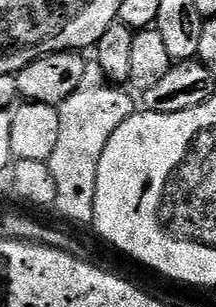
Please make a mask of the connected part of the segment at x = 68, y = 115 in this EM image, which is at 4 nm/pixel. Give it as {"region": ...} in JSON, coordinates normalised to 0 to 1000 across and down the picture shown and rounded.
{"region":[[[426,199],[407,205],[398,238],[380,238],[380,277],[306,329],[287,329],[269,352],[269,472],[250,472],[250,498],[222,515],[231,564],[250,564],[250,603],[269,612],[259,632],[255,684],[278,684],[296,713],[333,726],[421,730],[435,707],[435,629],[454,616],[454,524],[472,524],[472,498],[491,485],[491,459],[528,446],[528,420],[565,407],[620,368],[611,322],[574,300],[569,280],[505,270],[495,251],[472,238],[458,205]]]}

